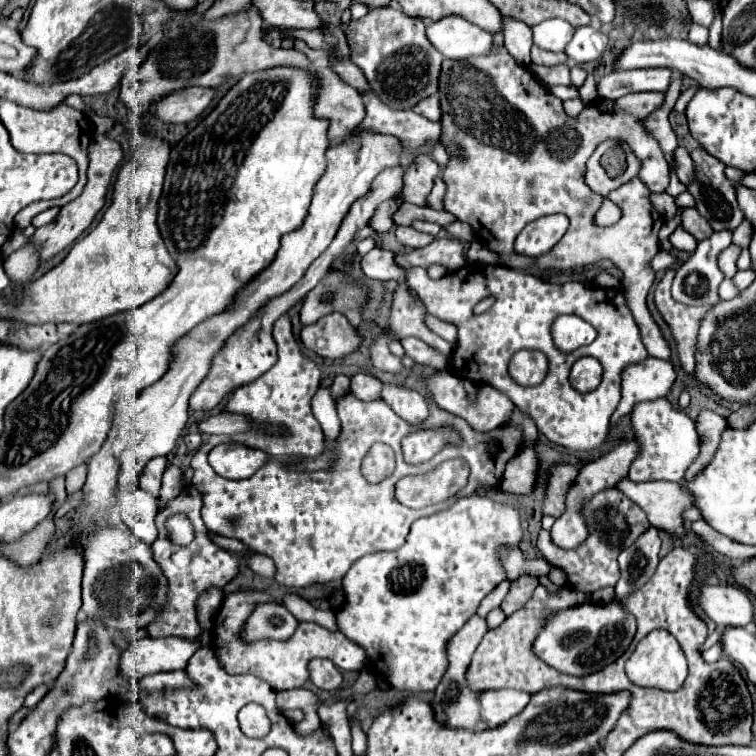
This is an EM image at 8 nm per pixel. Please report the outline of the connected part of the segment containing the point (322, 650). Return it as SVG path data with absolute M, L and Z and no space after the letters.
M248 590L248 592L232 592L224 598L220 612L216 614L210 630L210 648L214 650L220 666L228 674L254 674L260 680L266 680L272 690L292 690L302 688L308 682L308 662L312 658L328 658L332 660L340 670L352 670L360 672L366 662L366 652L348 640L342 632L330 632L318 624L304 622L296 628L296 632L288 640L254 640L246 642L242 638L242 628L248 620L248 616L254 612L259 603L272 602L270 592L266 590Z

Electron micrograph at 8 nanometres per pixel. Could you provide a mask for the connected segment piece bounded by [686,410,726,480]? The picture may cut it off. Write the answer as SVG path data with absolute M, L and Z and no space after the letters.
M704 410L698 420L696 420L696 430L700 436L700 448L702 454L698 458L698 462L694 462L690 466L690 470L686 472L688 480L694 480L698 476L698 472L702 472L702 468L706 468L706 464L712 462L716 450L718 450L718 442L720 442L720 434L726 430L726 420L710 410Z

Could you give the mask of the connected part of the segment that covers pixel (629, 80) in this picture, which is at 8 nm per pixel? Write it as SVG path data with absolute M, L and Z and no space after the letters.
M670 68L648 70L618 70L598 80L598 96L618 100L632 92L666 92L672 80Z

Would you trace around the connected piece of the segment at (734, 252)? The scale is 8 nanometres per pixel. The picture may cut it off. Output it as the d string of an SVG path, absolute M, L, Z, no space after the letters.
M730 246L730 248L726 248L726 252L722 252L718 264L720 264L722 272L726 274L726 278L734 278L734 274L738 272L738 268L736 268L738 254L740 254L740 248L736 248L736 246Z

